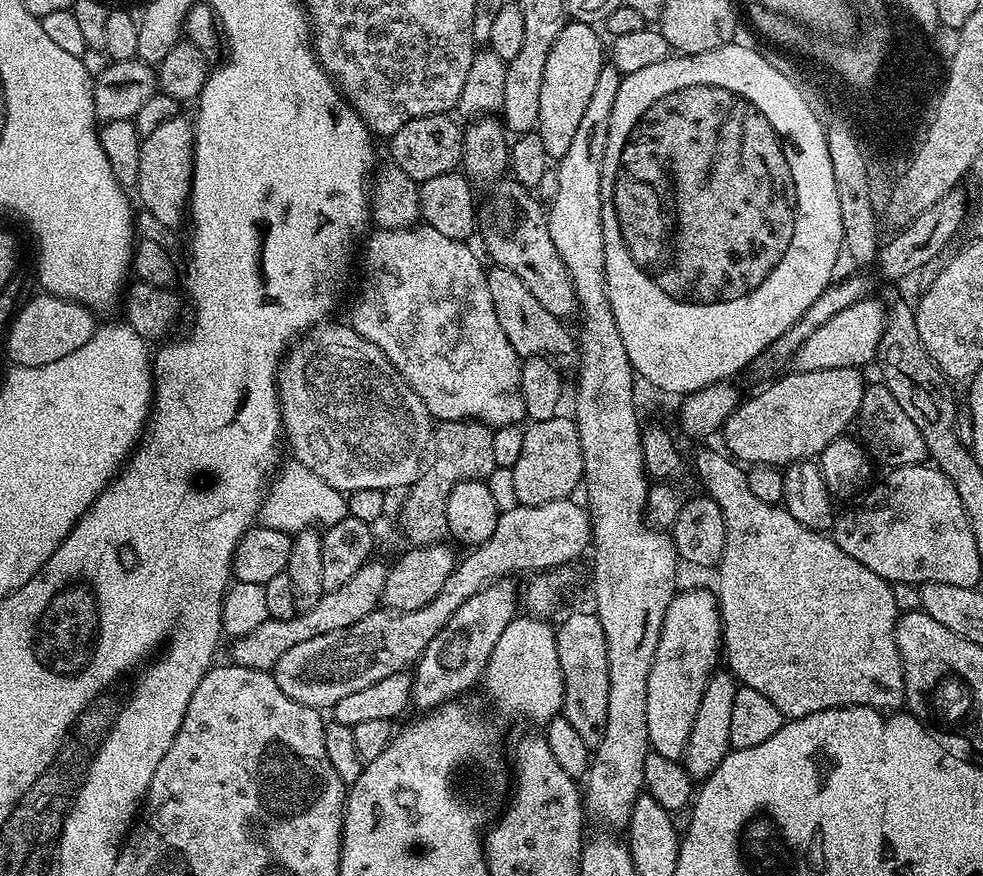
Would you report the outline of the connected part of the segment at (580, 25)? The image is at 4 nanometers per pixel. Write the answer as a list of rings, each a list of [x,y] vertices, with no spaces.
[[[572,20],[565,23],[550,54],[546,58],[546,70],[542,74],[542,94],[538,98],[538,135],[549,158],[559,158],[570,150],[570,138],[574,138],[574,130],[578,130],[578,122],[582,122],[582,114],[590,106],[592,96],[600,81],[600,74],[606,67],[606,52],[600,49],[600,36],[591,23],[582,20]]]

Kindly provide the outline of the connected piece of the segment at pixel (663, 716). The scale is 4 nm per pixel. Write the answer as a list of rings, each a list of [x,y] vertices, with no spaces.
[[[688,588],[685,592],[677,591],[668,602],[664,612],[664,621],[660,627],[658,646],[654,650],[654,658],[650,666],[650,674],[646,682],[646,726],[651,751],[662,754],[671,760],[680,760],[682,750],[678,738],[678,722],[687,714],[696,713],[702,702],[702,694],[708,681],[717,667],[716,655],[722,652],[722,625],[720,623],[720,606],[715,591],[707,592],[704,588]]]

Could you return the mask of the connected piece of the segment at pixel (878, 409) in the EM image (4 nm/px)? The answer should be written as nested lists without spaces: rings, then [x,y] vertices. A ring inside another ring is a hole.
[[[882,382],[869,383],[862,394],[860,408],[856,412],[854,428],[860,431],[859,443],[869,457],[872,456],[892,468],[905,468],[907,464],[923,464],[929,459],[926,442],[910,415],[902,410],[894,395]]]

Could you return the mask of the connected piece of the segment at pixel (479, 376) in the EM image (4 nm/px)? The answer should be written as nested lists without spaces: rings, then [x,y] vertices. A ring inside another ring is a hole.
[[[407,226],[401,228],[379,228],[368,240],[364,248],[364,277],[360,280],[360,297],[352,308],[351,328],[362,338],[368,339],[378,346],[385,354],[389,362],[396,367],[404,380],[413,388],[417,398],[424,403],[427,415],[433,420],[448,420],[447,422],[479,422],[488,425],[495,430],[508,427],[511,424],[519,425],[525,419],[524,403],[522,402],[522,386],[520,385],[521,357],[510,344],[505,330],[502,330],[501,323],[494,310],[493,299],[490,298],[490,289],[487,286],[485,265],[480,265],[480,260],[467,247],[463,240],[446,238],[446,234],[438,234],[438,230],[427,226]]]

